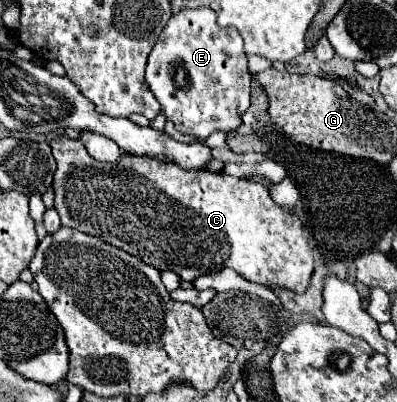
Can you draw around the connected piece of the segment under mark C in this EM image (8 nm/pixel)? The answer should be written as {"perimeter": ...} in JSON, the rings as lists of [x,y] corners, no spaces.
{"perimeter":[[[65,134],[63,136],[57,136],[55,140],[51,140],[51,148],[53,148],[53,158],[57,162],[57,170],[55,170],[55,180],[53,180],[53,188],[55,188],[55,210],[59,212],[61,216],[61,226],[67,226],[67,228],[75,228],[79,232],[85,232],[85,234],[91,234],[91,236],[97,236],[133,256],[139,256],[143,262],[147,262],[149,266],[157,268],[157,270],[169,270],[175,272],[179,278],[183,280],[189,280],[193,282],[199,274],[207,274],[207,272],[217,272],[219,268],[231,268],[235,270],[241,278],[249,280],[249,282],[255,282],[255,284],[263,284],[263,286],[277,286],[277,288],[287,288],[291,292],[297,292],[297,294],[303,294],[309,286],[309,280],[311,280],[311,274],[313,274],[313,268],[315,268],[315,258],[313,258],[313,250],[309,246],[309,240],[305,238],[305,232],[303,232],[303,222],[299,222],[301,218],[293,214],[293,210],[289,206],[279,206],[271,200],[269,192],[263,188],[263,184],[259,182],[251,182],[251,180],[245,180],[245,178],[233,178],[225,172],[209,172],[209,170],[183,170],[181,166],[177,164],[165,164],[165,162],[155,162],[151,158],[145,158],[145,156],[123,156],[115,166],[107,166],[105,162],[95,162],[85,146],[77,140],[69,140]]]}

